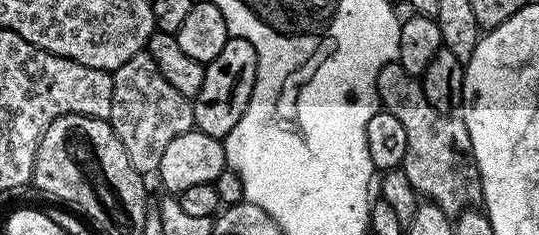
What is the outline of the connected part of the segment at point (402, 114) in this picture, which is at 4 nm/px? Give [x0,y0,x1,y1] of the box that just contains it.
[377,61,483,217]

